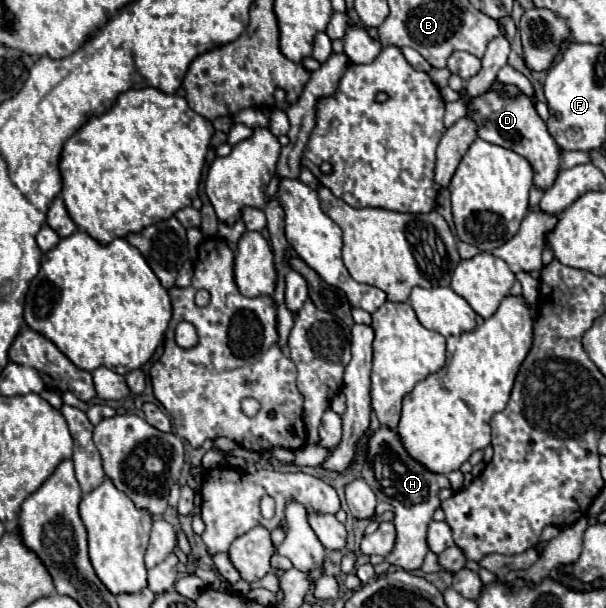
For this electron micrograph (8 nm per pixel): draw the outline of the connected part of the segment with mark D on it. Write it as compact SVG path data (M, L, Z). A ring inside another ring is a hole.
M496 84L494 88L486 90L484 94L470 98L468 102L468 118L478 124L478 138L498 144L502 148L514 150L516 154L524 156L530 166L534 168L534 186L546 190L554 184L554 178L558 176L558 166L560 166L560 152L558 144L550 136L544 120L538 116L534 102L530 96L524 92L516 94L514 98L508 98L502 92L504 84Z

